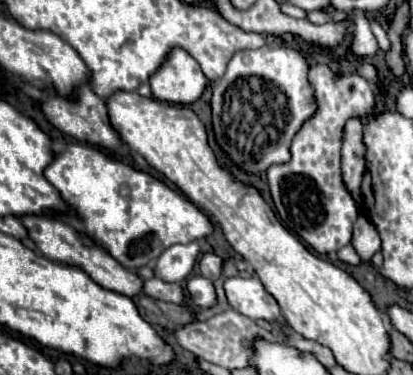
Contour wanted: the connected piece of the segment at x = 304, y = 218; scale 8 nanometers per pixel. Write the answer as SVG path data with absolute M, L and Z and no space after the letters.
M328 64L310 66L308 82L314 88L318 108L294 134L290 160L268 168L268 184L284 226L306 240L316 252L330 254L352 242L352 226L360 214L358 204L342 180L340 148L344 124L350 118L368 120L376 112L376 94L370 82L356 70L334 72Z

